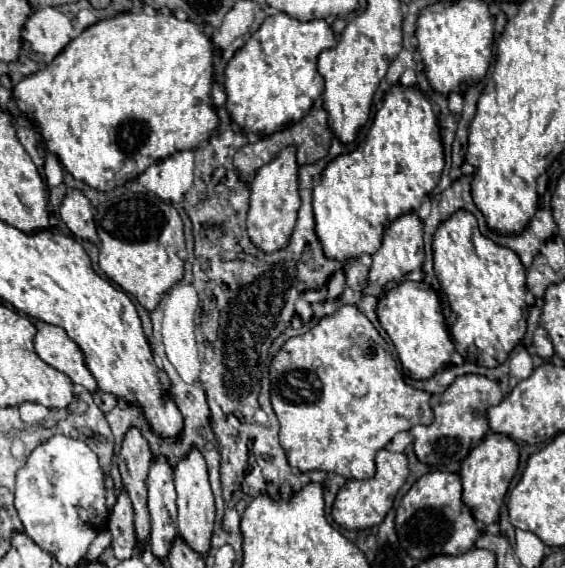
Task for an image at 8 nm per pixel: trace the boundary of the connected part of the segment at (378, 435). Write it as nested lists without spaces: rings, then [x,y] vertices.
[[[343,305],[341,309],[337,309],[333,315],[329,317],[323,317],[313,329],[309,329],[307,333],[299,335],[299,337],[291,337],[289,341],[285,341],[279,349],[279,353],[271,359],[271,365],[269,365],[269,379],[271,379],[271,405],[273,405],[273,411],[279,419],[279,425],[281,425],[281,431],[279,431],[279,443],[283,447],[283,451],[287,453],[287,461],[291,467],[297,467],[299,471],[331,471],[331,473],[337,473],[337,475],[343,475],[345,479],[371,479],[375,475],[375,453],[379,449],[383,449],[391,439],[393,435],[397,435],[399,431],[409,431],[411,427],[415,425],[429,425],[429,421],[433,421],[433,411],[431,411],[431,405],[429,405],[429,399],[431,395],[427,395],[425,391],[419,391],[419,389],[413,389],[411,385],[405,383],[405,379],[401,377],[401,373],[397,371],[397,365],[395,365],[395,359],[379,345],[379,343],[385,343],[383,337],[377,333],[377,329],[373,327],[373,323],[363,315],[363,311],[359,311],[357,305]]]

